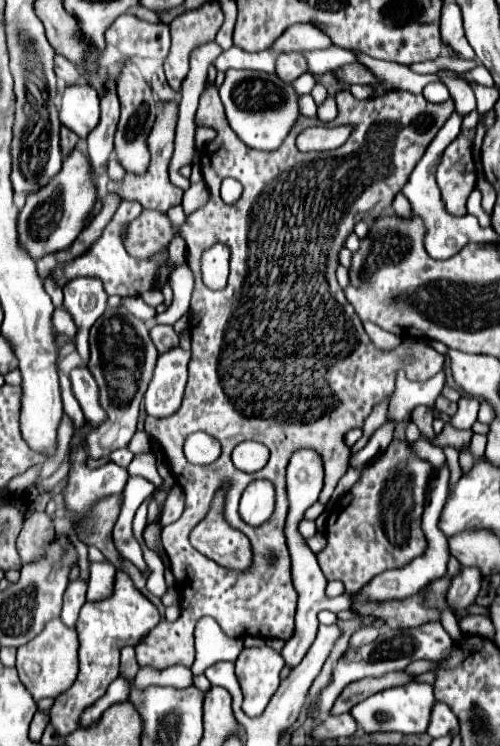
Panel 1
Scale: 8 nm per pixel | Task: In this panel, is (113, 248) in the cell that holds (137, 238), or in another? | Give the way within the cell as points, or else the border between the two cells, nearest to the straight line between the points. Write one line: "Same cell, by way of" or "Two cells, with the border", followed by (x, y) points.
Two cells, with the border (124, 240), (123, 243), (128, 254), (138, 260), (155, 261), (159, 253), (163, 251), (168, 252)

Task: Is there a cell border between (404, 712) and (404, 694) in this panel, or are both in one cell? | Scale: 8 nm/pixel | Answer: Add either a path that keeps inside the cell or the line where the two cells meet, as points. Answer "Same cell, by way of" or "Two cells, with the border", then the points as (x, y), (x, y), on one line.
Same cell, by way of (401, 703)

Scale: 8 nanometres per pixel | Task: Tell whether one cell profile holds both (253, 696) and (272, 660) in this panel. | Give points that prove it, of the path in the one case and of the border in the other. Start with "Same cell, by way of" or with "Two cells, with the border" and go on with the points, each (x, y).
Same cell, by way of (258, 674)

